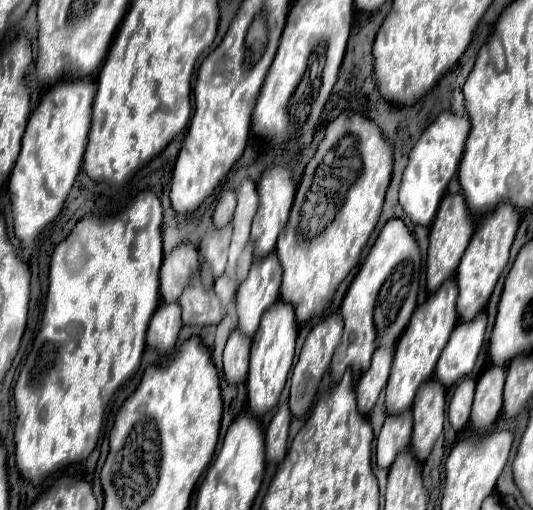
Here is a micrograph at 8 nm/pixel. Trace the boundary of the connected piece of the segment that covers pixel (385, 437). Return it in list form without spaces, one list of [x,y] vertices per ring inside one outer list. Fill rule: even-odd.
[[[411,411],[389,415],[377,437],[377,465],[389,469],[399,451],[409,449],[411,443]]]

